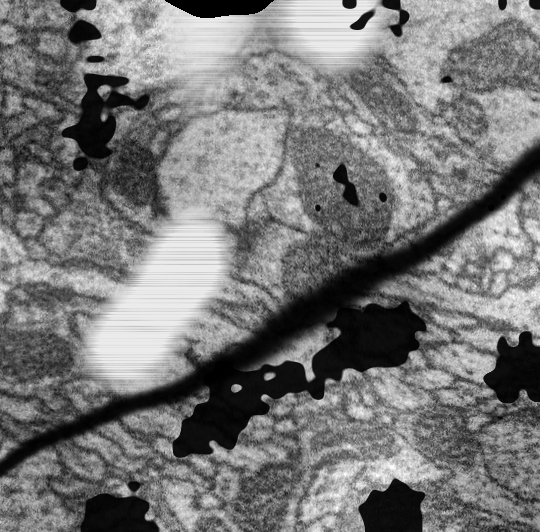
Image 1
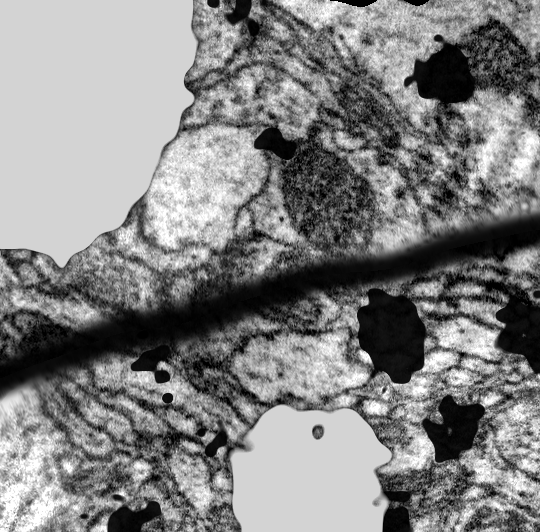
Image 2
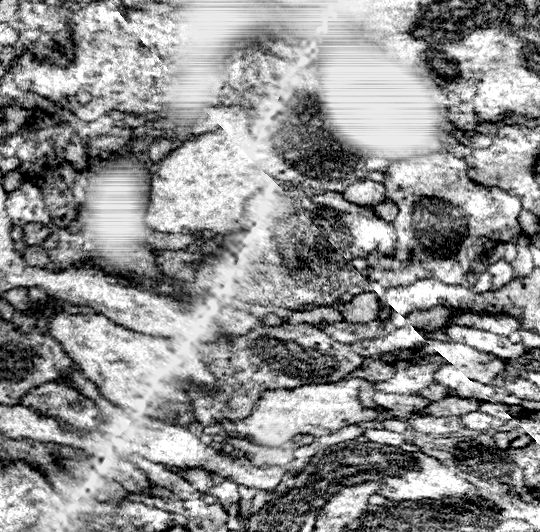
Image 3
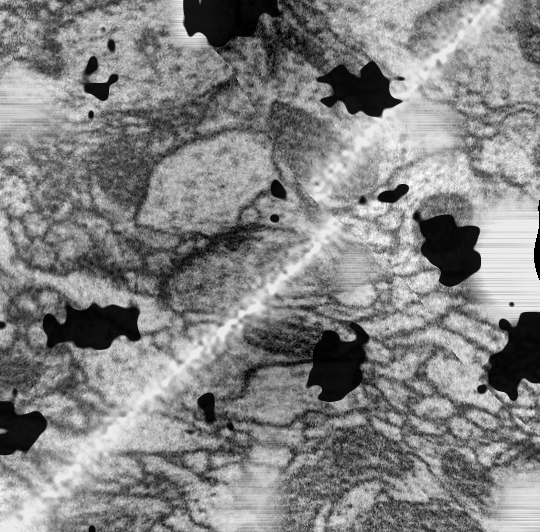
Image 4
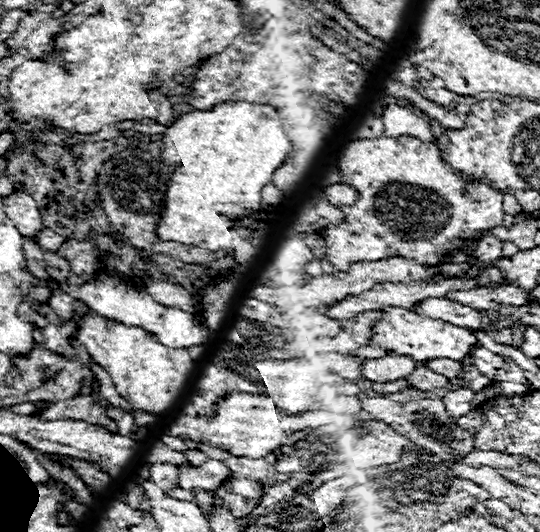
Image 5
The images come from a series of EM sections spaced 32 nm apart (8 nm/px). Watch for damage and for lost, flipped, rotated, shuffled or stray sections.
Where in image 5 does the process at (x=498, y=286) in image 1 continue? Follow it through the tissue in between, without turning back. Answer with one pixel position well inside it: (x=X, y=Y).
(x=489, y=252)

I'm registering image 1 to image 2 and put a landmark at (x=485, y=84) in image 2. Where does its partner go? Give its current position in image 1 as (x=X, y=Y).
(x=502, y=76)

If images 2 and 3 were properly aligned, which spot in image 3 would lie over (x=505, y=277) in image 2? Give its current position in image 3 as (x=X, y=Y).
(x=499, y=310)

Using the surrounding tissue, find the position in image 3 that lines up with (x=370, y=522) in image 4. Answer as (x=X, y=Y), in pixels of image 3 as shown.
(x=357, y=528)

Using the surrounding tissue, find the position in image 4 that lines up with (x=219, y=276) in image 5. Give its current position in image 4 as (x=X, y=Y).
(x=180, y=259)

